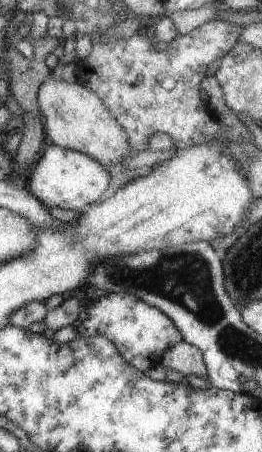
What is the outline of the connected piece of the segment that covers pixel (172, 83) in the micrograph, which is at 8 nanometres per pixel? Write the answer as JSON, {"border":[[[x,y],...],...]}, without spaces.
{"border":[[[240,20],[209,21],[192,30],[187,35],[178,35],[172,40],[171,47],[159,52],[152,50],[157,40],[148,29],[135,33],[129,40],[117,42],[94,43],[90,54],[78,64],[78,83],[96,93],[101,101],[108,107],[112,116],[120,123],[129,138],[131,147],[136,153],[148,150],[149,138],[157,132],[168,134],[173,140],[176,149],[212,143],[221,132],[220,122],[216,121],[200,97],[200,84],[206,77],[208,65],[226,56],[241,38],[244,26]]]}

